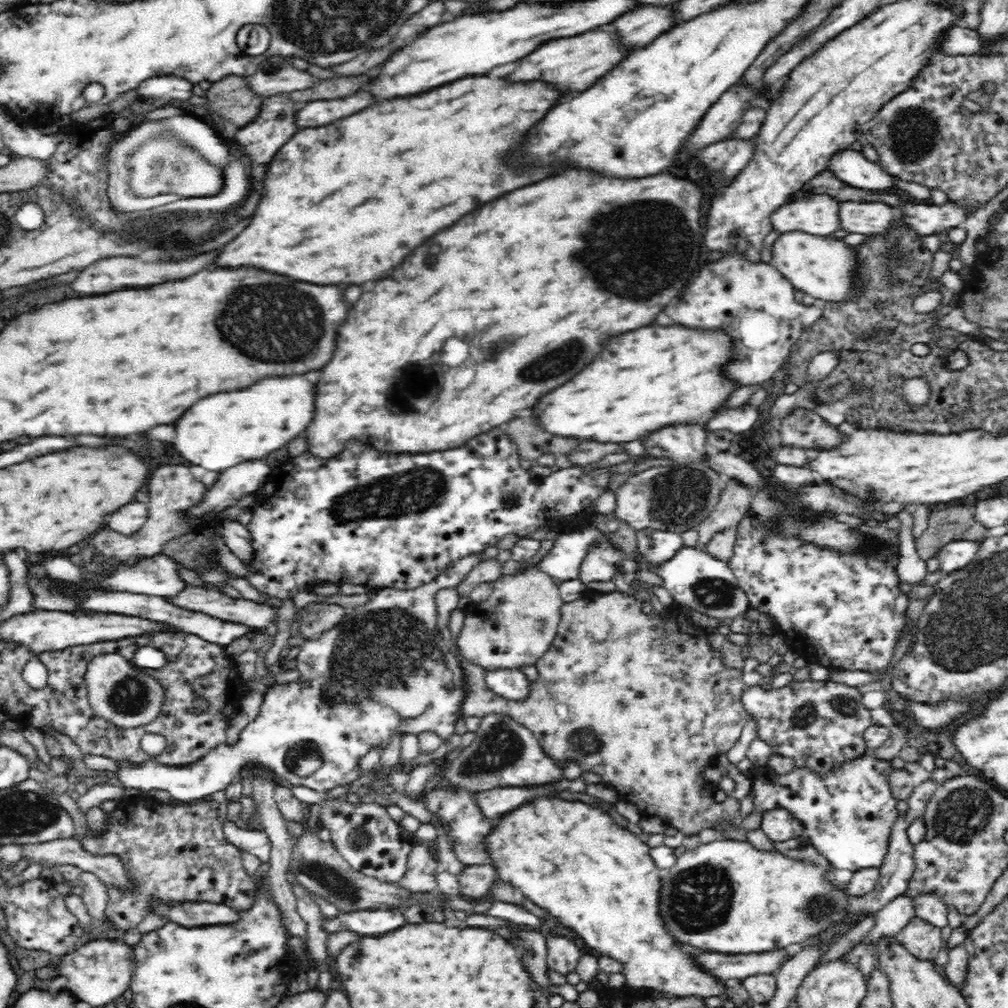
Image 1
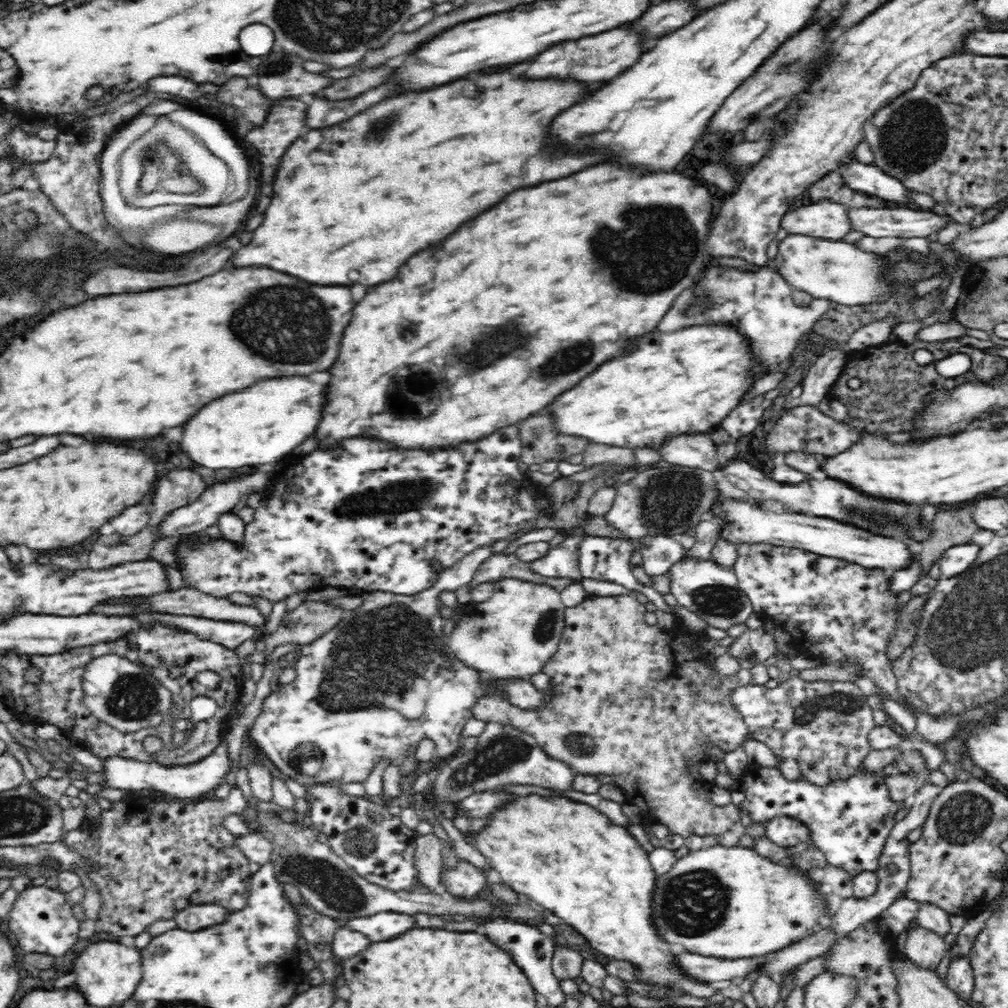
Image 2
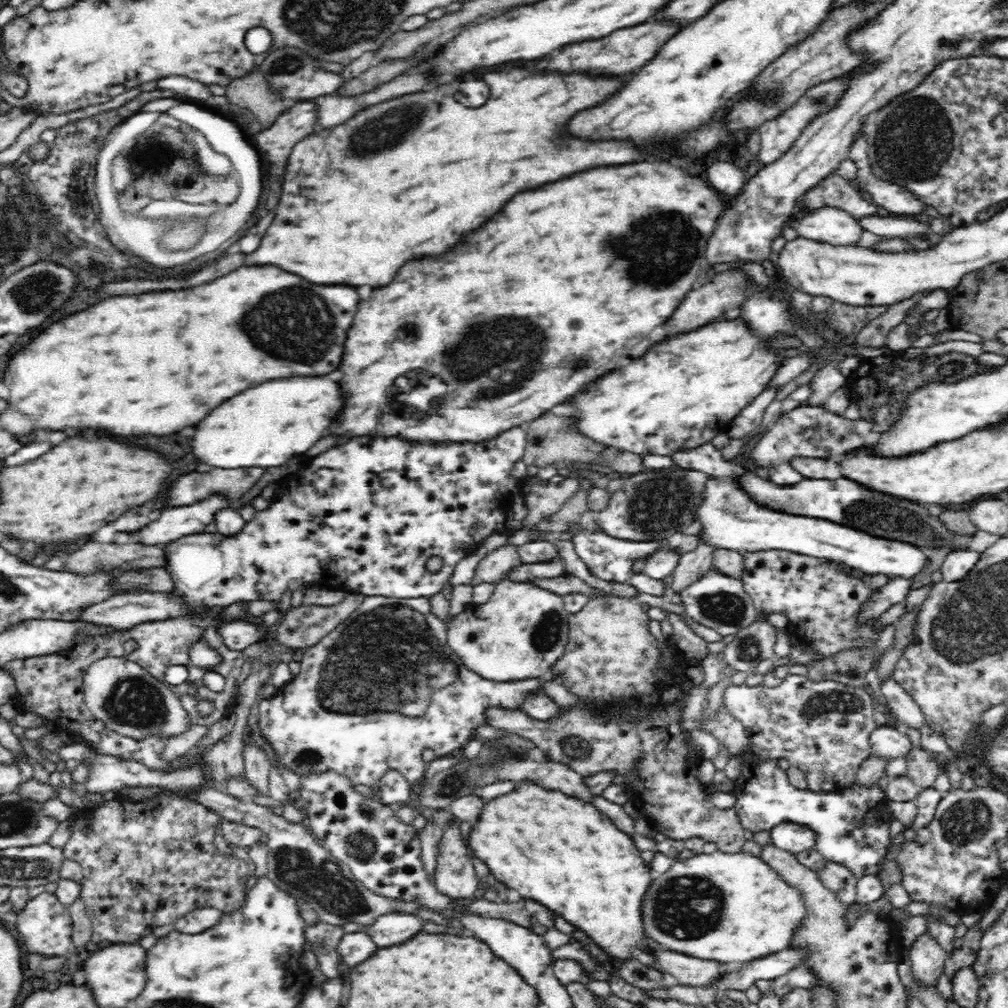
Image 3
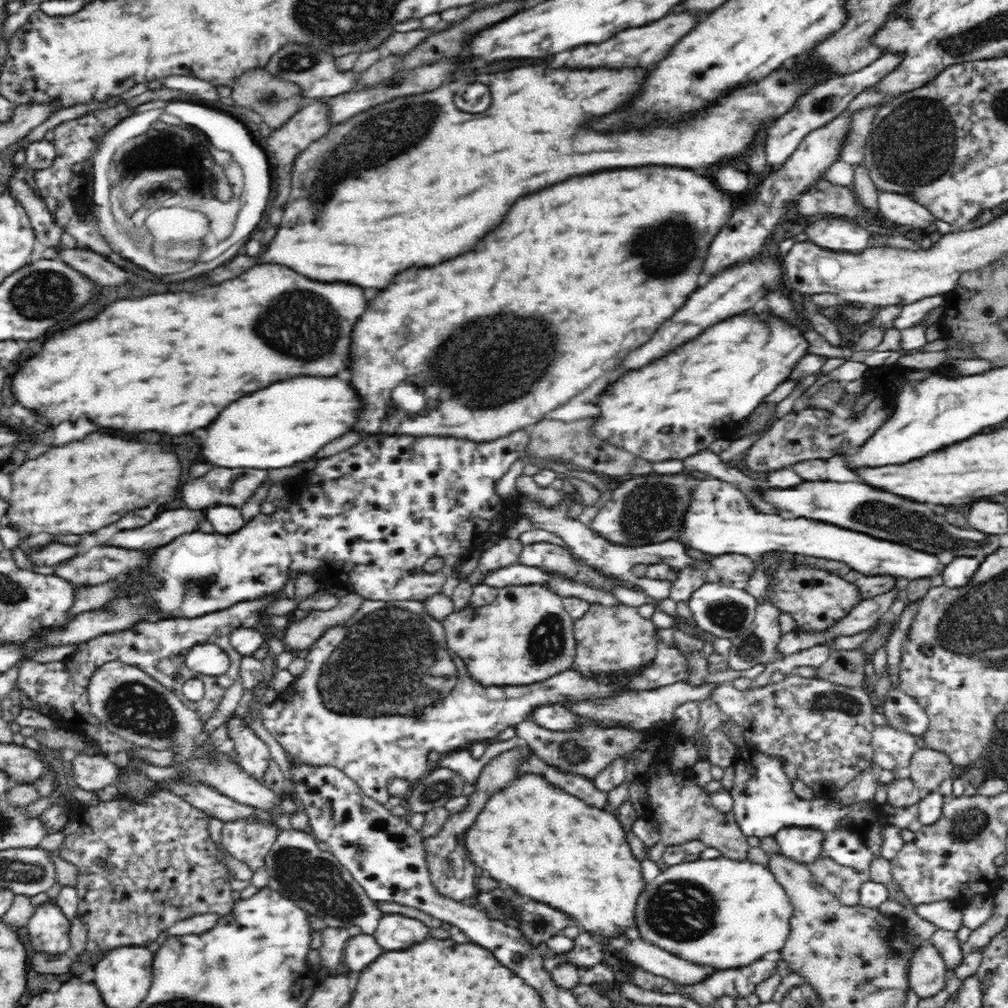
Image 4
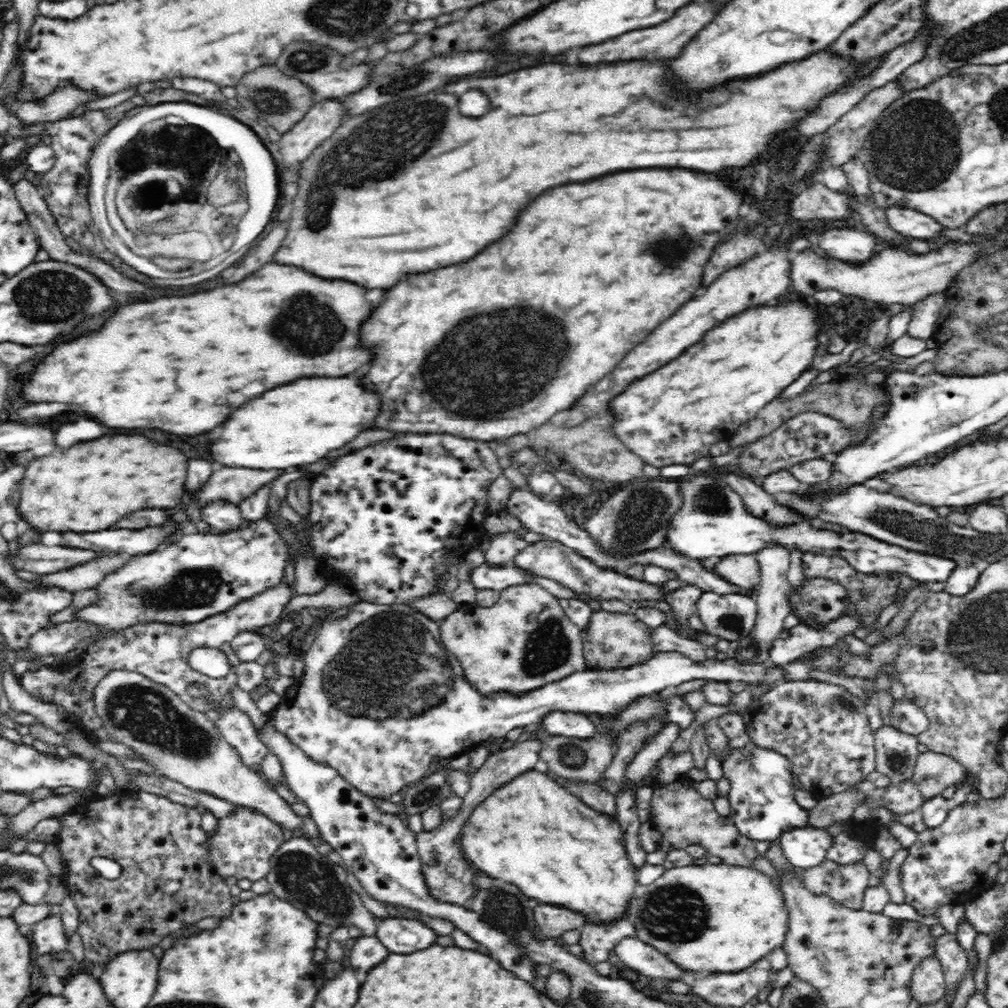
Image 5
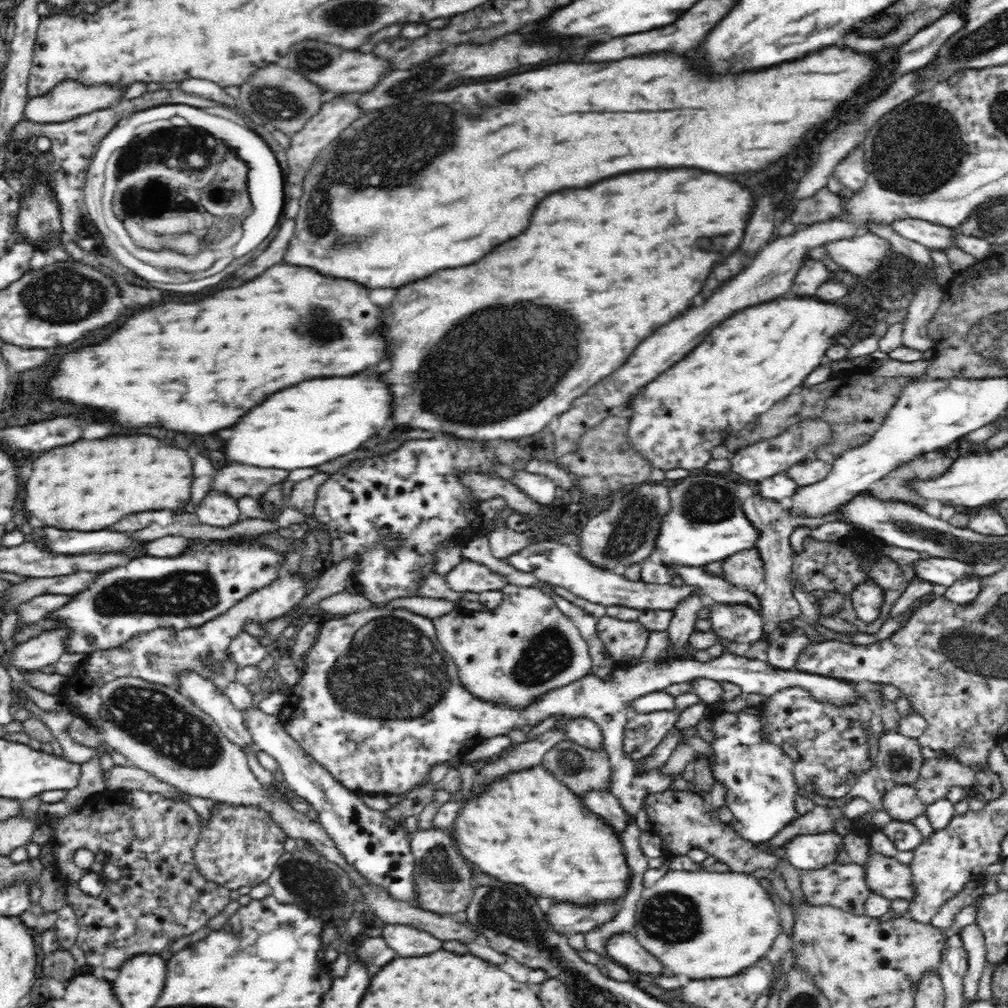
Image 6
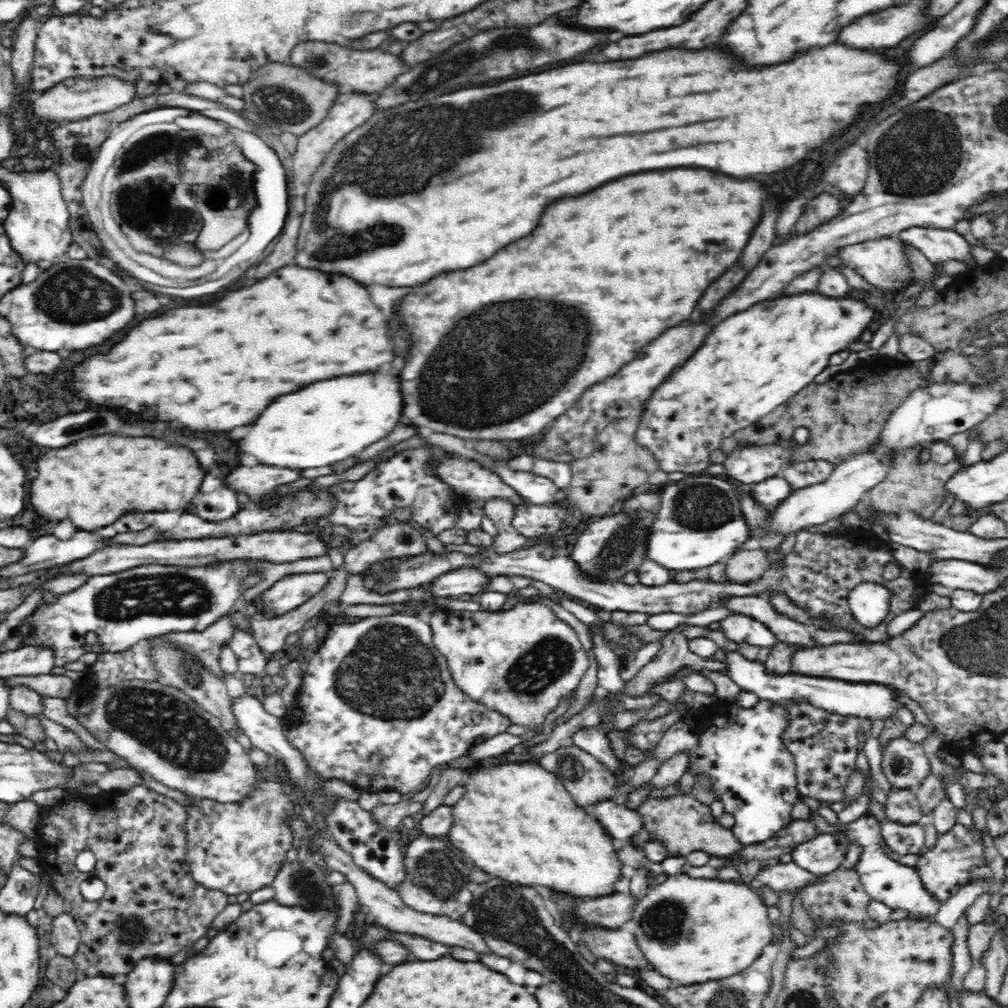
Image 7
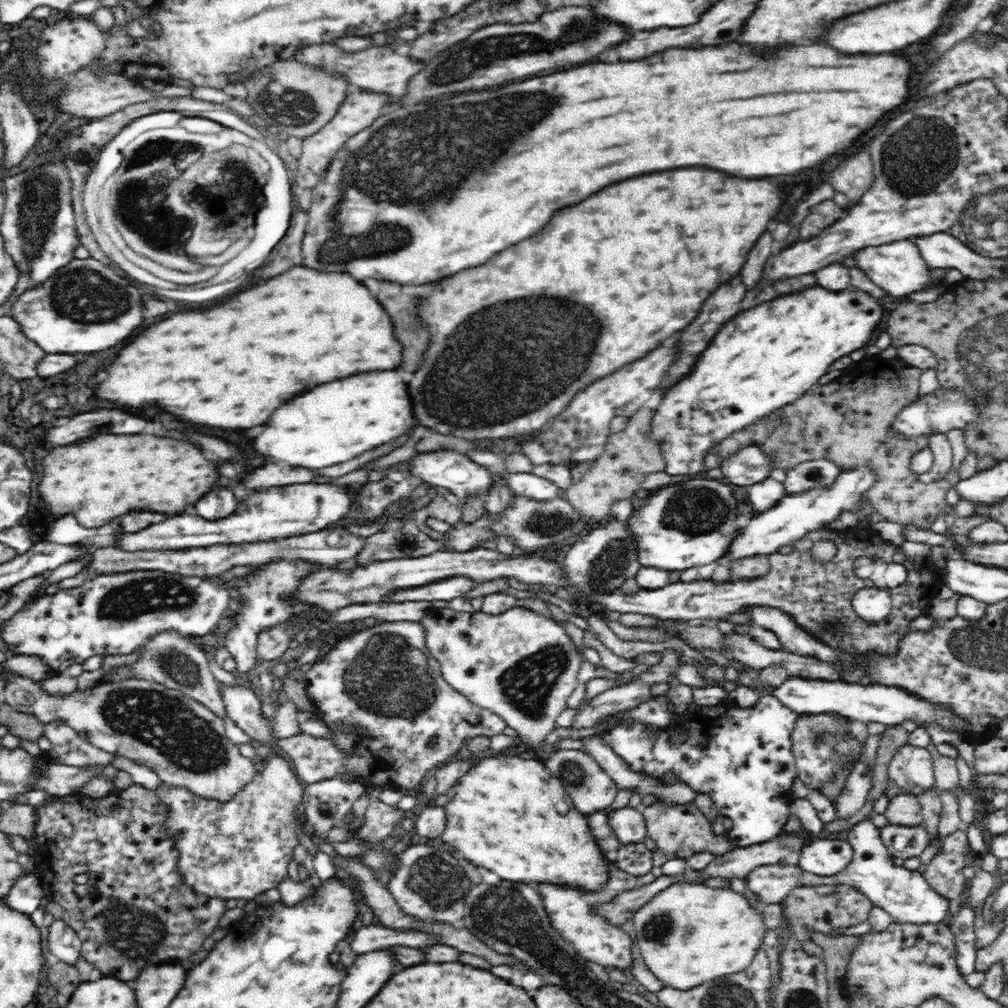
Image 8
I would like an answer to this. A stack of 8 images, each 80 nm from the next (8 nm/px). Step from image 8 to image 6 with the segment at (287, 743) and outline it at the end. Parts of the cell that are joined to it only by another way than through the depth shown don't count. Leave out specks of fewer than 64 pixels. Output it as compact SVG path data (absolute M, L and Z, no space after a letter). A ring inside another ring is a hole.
M366 607L346 614L342 618L331 619L319 625L316 642L307 650L302 658L305 666L302 667L299 682L294 684L288 693L285 694L285 701L277 714L280 727L302 748L305 752L321 766L324 766L332 774L335 774L338 781L343 782L348 789L369 795L403 795L420 786L429 780L430 769L433 766L445 763L453 764L459 758L463 758L468 751L482 743L483 740L494 738L495 736L508 735L514 728L524 726L534 726L542 722L552 714L564 714L569 717L586 717L596 721L602 732L604 749L609 753L611 763L611 794L618 799L618 803L624 808L626 815L626 826L621 832L621 842L627 858L627 864L633 873L628 892L621 898L619 909L612 917L612 920L600 923L584 933L586 940L586 950L596 952L609 972L609 977L618 982L629 982L630 975L627 969L611 960L608 955L608 942L618 936L618 934L632 934L634 932L635 914L637 900L641 897L643 876L648 869L649 858L644 855L640 848L640 828L636 824L636 814L641 810L648 795L664 792L672 784L672 781L683 777L684 773L669 776L661 768L650 770L647 776L641 779L636 772L636 763L624 757L622 753L622 740L624 740L624 724L631 715L632 702L636 698L662 691L672 684L682 684L682 682L693 682L698 678L714 680L718 682L734 682L741 687L745 693L762 693L768 698L777 690L787 686L800 685L810 689L814 698L820 701L830 698L838 705L854 703L856 698L865 698L874 710L879 710L879 703L882 700L882 689L880 684L869 686L856 685L842 679L835 679L830 676L820 676L810 674L800 670L783 669L770 666L766 660L748 660L743 656L730 654L724 651L719 657L713 657L708 662L700 662L695 658L666 657L652 660L652 662L640 662L635 666L615 667L606 678L599 674L592 673L575 678L568 684L550 689L532 699L527 705L510 707L508 703L495 703L476 697L464 686L457 666L448 652L445 652L438 637L436 637L435 623L431 618L424 617L412 612L408 608L386 607ZM368 636L386 636L382 644L376 642L366 642L370 640Z

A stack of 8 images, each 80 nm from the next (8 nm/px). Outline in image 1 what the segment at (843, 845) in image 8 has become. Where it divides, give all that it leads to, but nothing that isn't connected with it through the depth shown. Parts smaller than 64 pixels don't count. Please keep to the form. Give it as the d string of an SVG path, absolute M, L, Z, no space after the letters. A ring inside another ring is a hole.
M770 808L761 812L760 828L774 842L783 842L804 835L801 822L784 808Z

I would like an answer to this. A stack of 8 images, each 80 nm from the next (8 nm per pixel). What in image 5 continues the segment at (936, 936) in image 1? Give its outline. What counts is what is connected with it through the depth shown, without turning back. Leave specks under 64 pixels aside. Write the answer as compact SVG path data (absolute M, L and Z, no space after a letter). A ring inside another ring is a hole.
M935 953L926 955L913 968L910 990L912 998L920 1004L933 1003L947 990L942 963Z

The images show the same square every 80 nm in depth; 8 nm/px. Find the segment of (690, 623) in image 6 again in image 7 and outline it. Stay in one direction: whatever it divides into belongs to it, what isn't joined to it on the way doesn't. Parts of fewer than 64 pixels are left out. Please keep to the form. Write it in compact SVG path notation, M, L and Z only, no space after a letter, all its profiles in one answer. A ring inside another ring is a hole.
M678 623L666 632L656 656L625 684L625 690L620 692L622 696L635 697L648 693L652 683L670 681L669 678L673 672L681 666L690 665L694 669L698 669L698 673L703 671L724 672L726 666L724 666L722 658L706 659L690 651L689 639L684 633L686 625L686 623Z

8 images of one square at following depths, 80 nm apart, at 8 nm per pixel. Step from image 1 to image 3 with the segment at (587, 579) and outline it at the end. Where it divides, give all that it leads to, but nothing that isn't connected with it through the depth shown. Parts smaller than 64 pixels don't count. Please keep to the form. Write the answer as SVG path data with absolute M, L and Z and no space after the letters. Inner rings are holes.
M572 525L569 529L572 533L571 540L575 548L575 552L582 562L586 564L586 568L592 576L600 578L600 580L608 580L618 582L618 584L629 584L632 578L632 565L634 561L640 558L646 558L652 551L655 551L661 542L668 542L667 539L662 541L633 541L628 539L620 539L610 536L604 532L581 530L578 525Z

